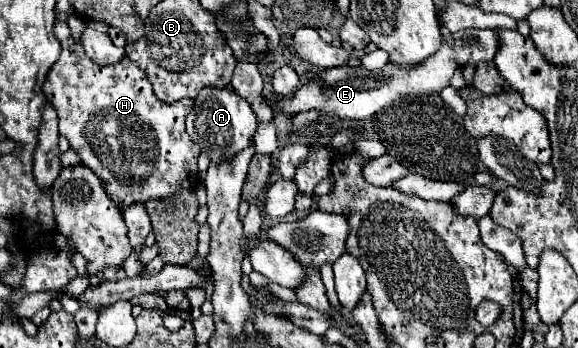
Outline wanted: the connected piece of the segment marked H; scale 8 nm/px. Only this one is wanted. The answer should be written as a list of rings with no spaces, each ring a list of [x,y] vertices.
[[[80,44],[64,48],[48,72],[44,92],[58,112],[60,134],[68,138],[82,164],[106,182],[106,194],[120,208],[196,188],[200,148],[190,142],[184,126],[194,102],[190,98],[172,106],[160,102],[144,70],[128,56],[114,66],[98,66],[86,58]]]

